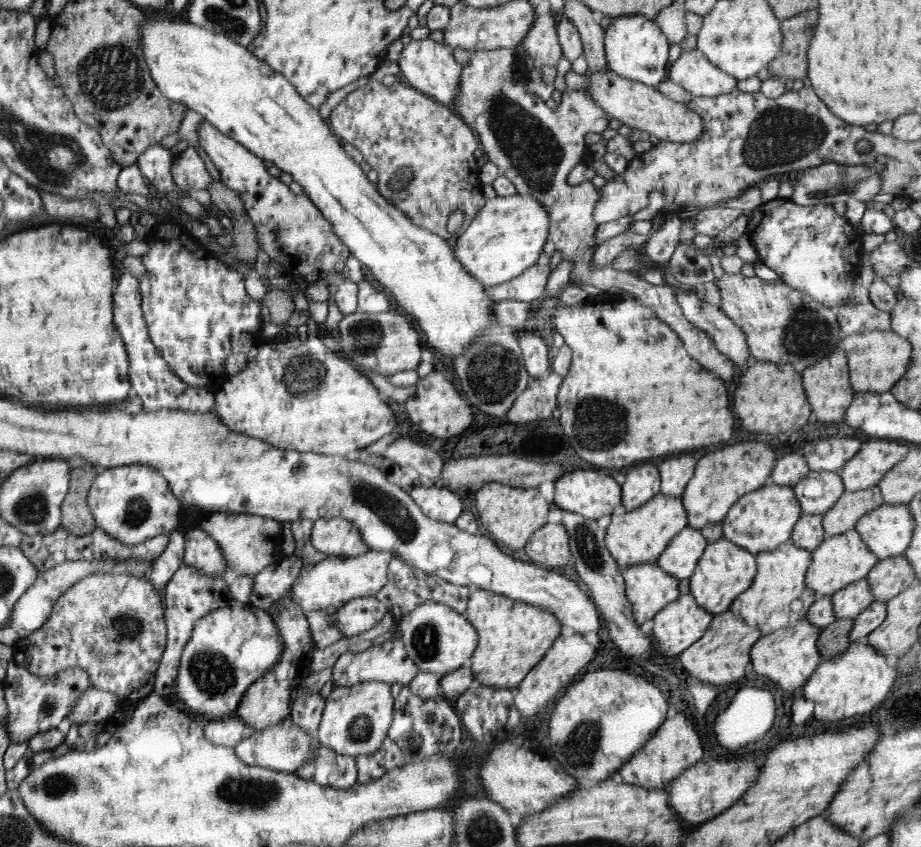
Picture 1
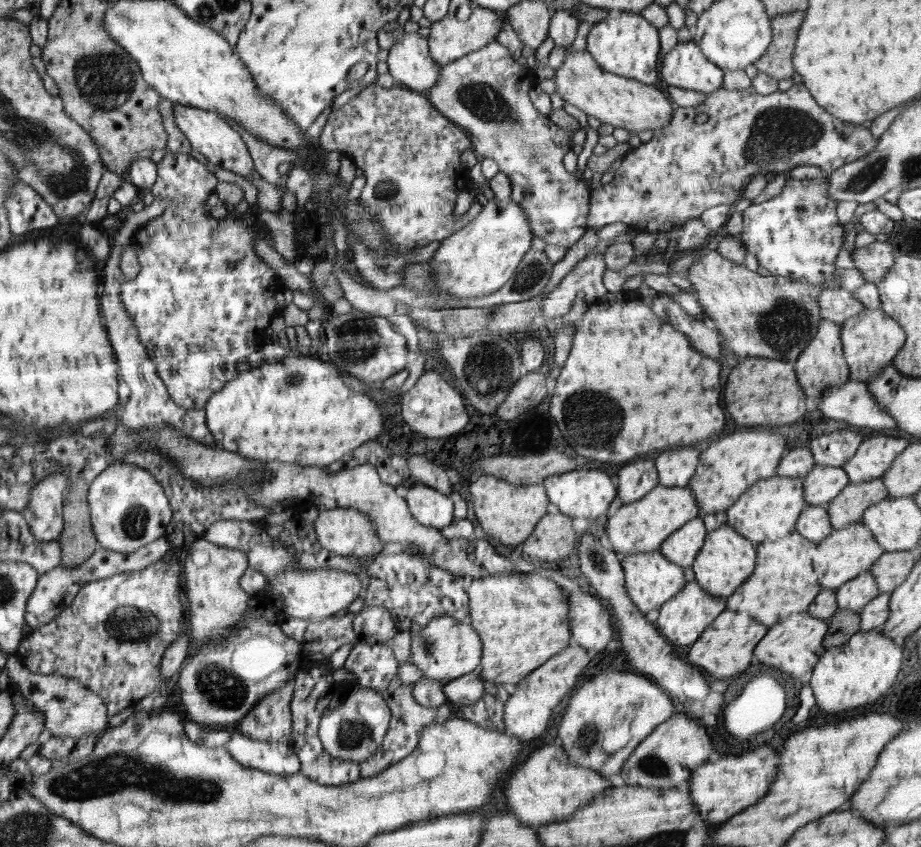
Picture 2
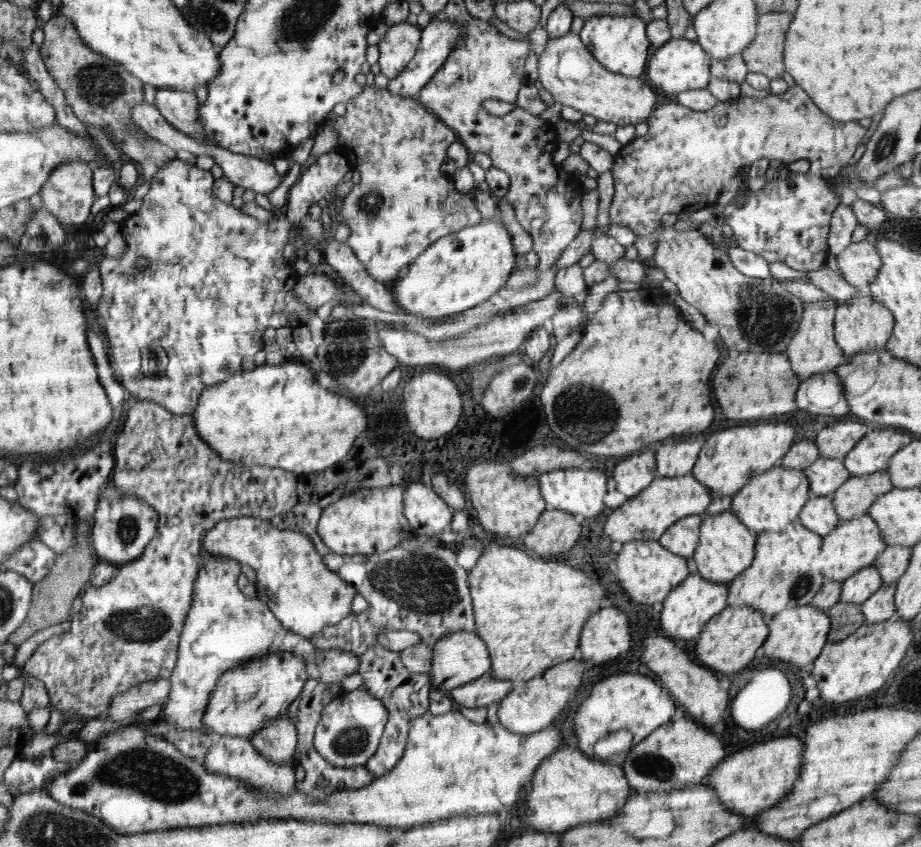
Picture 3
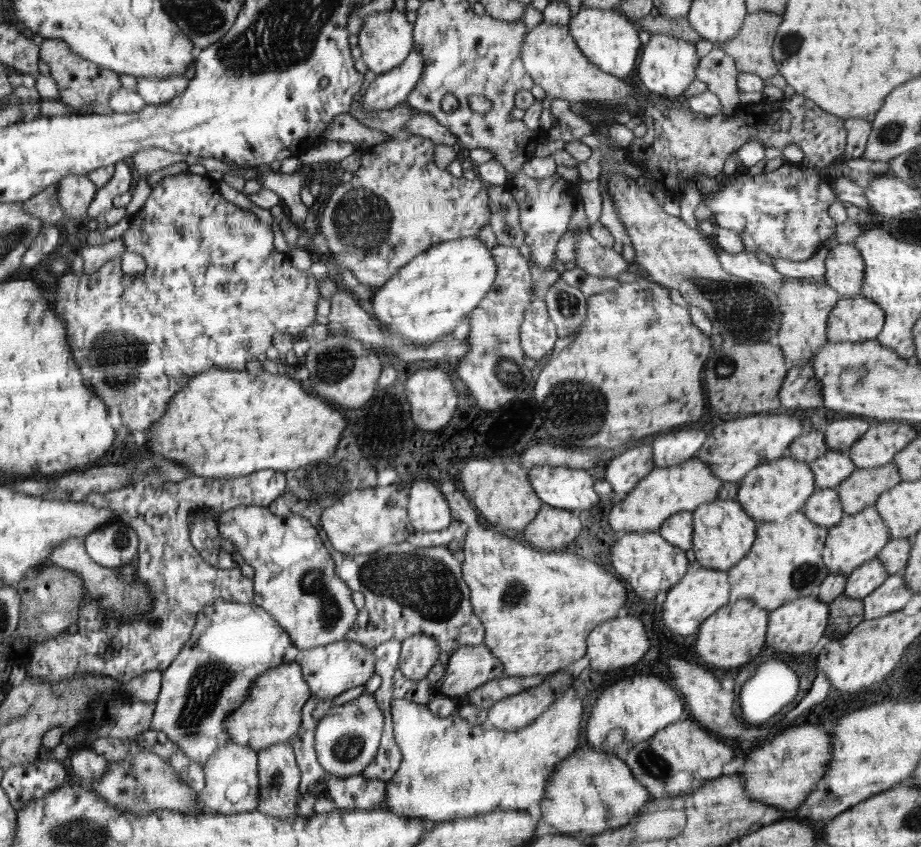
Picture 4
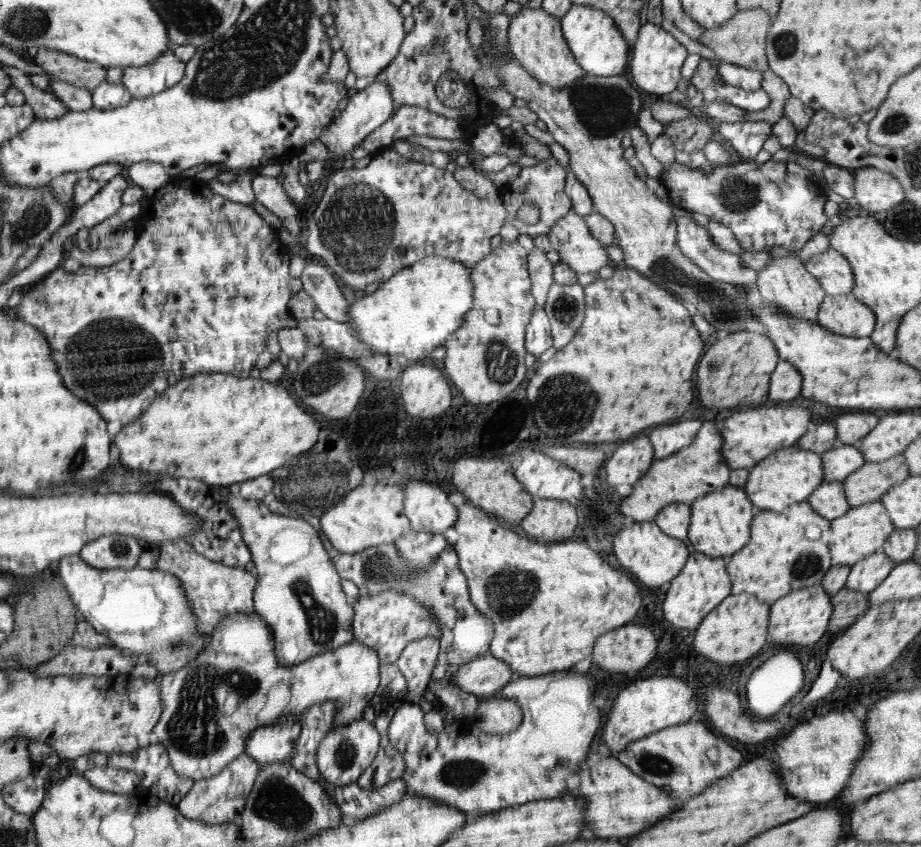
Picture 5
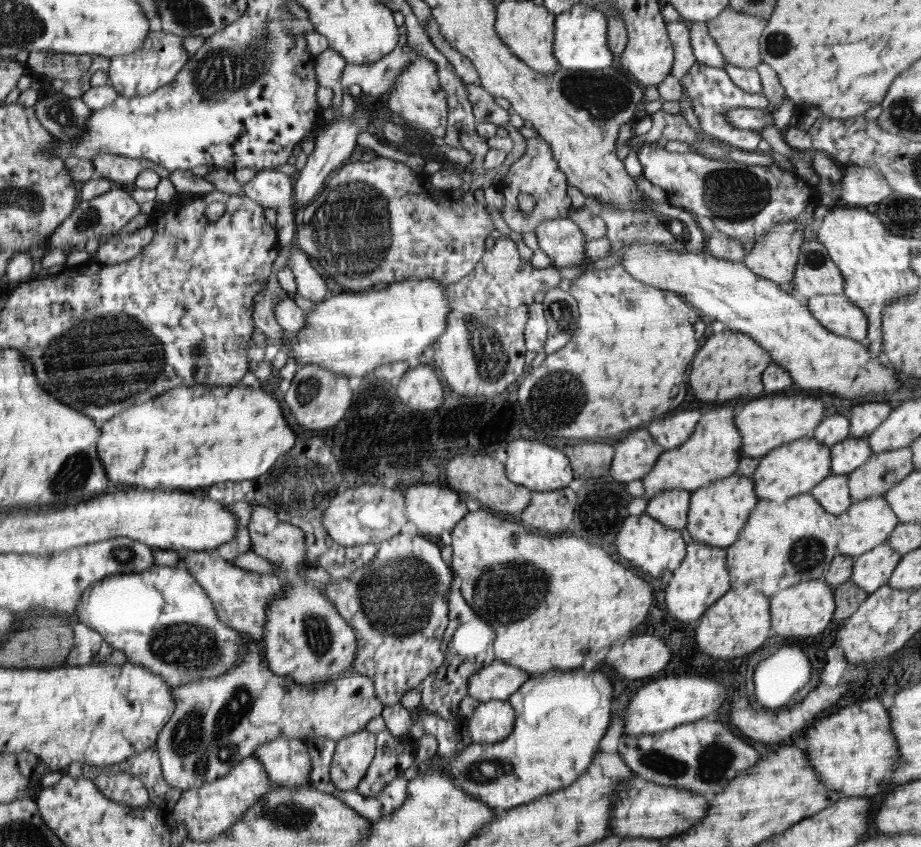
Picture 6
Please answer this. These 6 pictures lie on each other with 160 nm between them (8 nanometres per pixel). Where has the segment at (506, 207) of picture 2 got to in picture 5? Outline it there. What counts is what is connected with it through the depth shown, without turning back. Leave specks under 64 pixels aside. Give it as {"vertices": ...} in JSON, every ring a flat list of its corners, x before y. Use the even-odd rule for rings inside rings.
{"vertices":[[426,256,399,270,373,293,358,298,349,304,347,316,349,326,359,340,367,344,373,352,388,356,400,354,408,360,428,360,430,353,442,346,446,339,462,326,464,315,472,308,474,287,471,283,471,269,461,262,445,256]]}

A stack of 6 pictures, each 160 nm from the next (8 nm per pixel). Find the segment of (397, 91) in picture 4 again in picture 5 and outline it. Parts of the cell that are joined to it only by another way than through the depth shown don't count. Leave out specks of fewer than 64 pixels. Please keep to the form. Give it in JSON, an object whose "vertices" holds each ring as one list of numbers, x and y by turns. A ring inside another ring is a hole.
{"vertices":[[371,81,363,91,357,92,347,98,341,107,341,114,327,126,326,130,318,137,322,144,326,145,328,156,331,158,323,164,324,171,331,168,331,164,345,156,347,152,352,153,355,147,374,132,381,124,384,124,394,112,394,101,389,91,387,82]]}

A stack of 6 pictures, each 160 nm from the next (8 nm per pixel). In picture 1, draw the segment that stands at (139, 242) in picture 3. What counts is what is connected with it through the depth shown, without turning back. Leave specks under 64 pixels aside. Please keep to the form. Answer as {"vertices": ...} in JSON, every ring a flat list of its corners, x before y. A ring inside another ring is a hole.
{"vertices":[[193,146,174,155,171,175,173,182,177,183,177,188,186,191,208,189,212,182,208,170,204,168,202,158,198,156,196,147],[158,221,154,229,148,231,143,244,149,248,141,257,145,271,138,279,141,309,150,340,180,380,189,386,199,386,216,393,230,377,224,369,224,360,230,354,247,353,258,346,256,336,260,334,262,324,262,304,252,300,246,293,245,276,239,270,229,267,218,256,214,256,207,246,194,239,178,222]]}

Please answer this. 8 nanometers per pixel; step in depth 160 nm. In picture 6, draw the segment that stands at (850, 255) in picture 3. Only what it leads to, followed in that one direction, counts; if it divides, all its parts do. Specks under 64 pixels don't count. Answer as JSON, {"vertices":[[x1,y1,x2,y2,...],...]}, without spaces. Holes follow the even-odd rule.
{"vertices":[[818,239,803,241,794,274,791,284,798,298,807,300,818,295,843,292,842,273]]}

